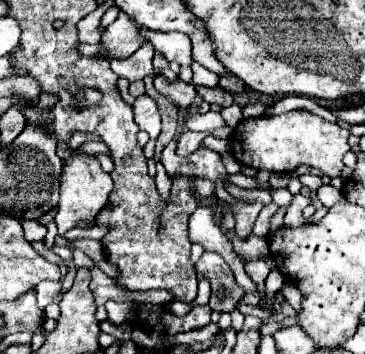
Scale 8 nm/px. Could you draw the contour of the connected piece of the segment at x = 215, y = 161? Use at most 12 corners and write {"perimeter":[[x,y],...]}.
{"perimeter":[[177,138],[162,151],[168,175],[202,177],[232,185],[222,157],[200,147],[188,157],[174,153]]}

